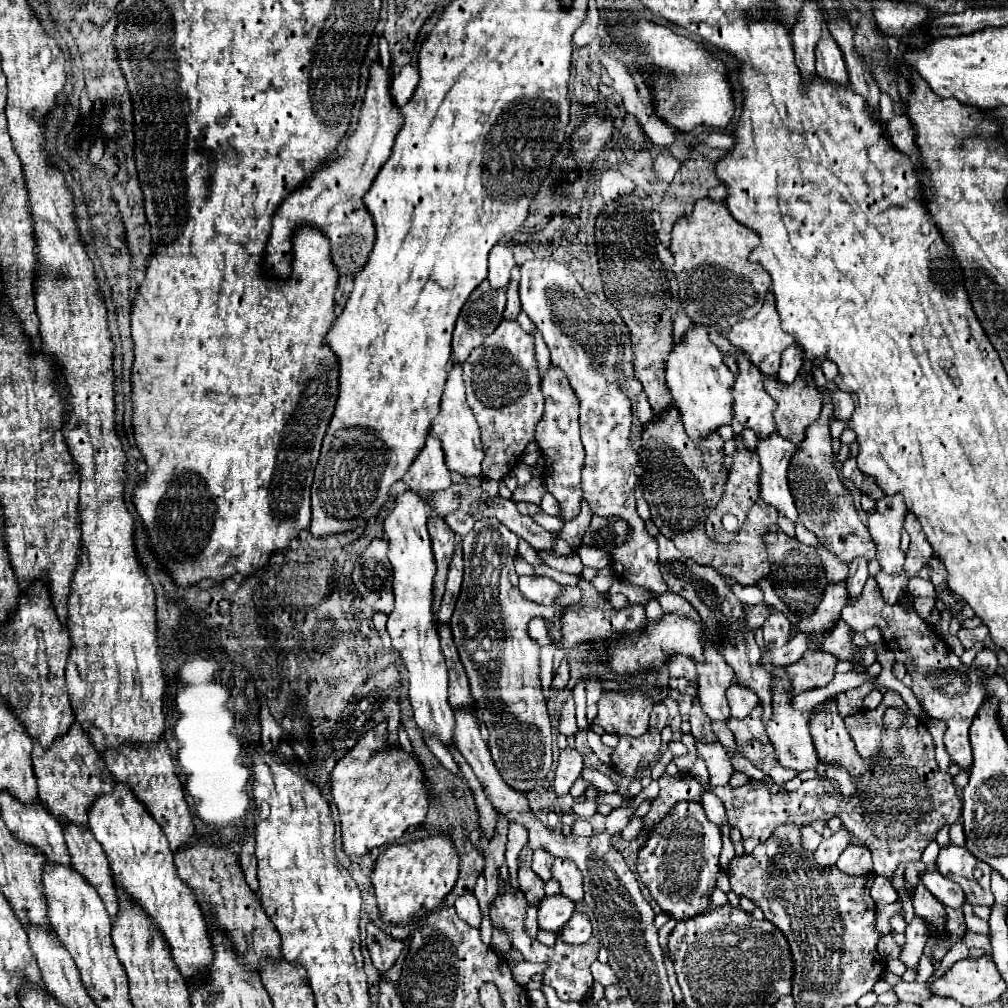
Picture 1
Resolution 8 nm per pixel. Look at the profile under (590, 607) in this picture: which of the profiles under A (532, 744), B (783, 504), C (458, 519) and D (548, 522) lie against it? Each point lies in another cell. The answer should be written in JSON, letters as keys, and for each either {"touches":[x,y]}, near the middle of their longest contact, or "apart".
{"A":{"touches":[560,627]},"B":"apart","C":"apart","D":"apart"}

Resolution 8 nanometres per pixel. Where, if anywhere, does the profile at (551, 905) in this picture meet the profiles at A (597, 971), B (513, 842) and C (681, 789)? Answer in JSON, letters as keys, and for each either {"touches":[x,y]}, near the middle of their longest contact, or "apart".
{"A":"apart","B":"apart","C":"apart"}

